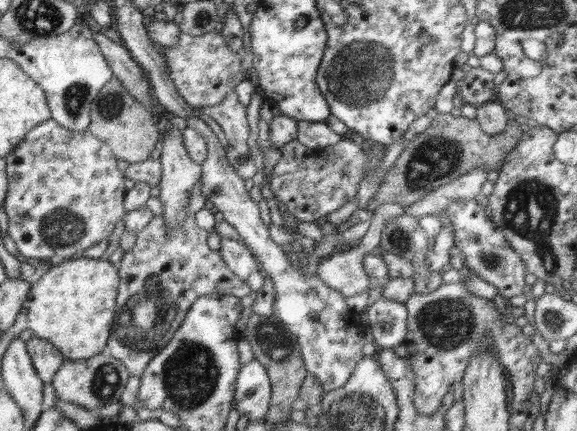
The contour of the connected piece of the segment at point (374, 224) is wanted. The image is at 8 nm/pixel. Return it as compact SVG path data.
M382 203L378 205L374 212L371 213L371 224L368 228L364 237L362 237L359 244L354 245L354 247L348 251L342 251L338 253L332 253L329 257L320 260L318 263L318 269L315 275L334 290L342 293L345 297L353 297L356 294L360 294L363 290L368 292L370 288L369 276L366 275L366 269L364 269L364 257L368 255L376 255L379 253L381 248L381 234L382 229L391 216L403 215L405 213L404 206L400 203Z

